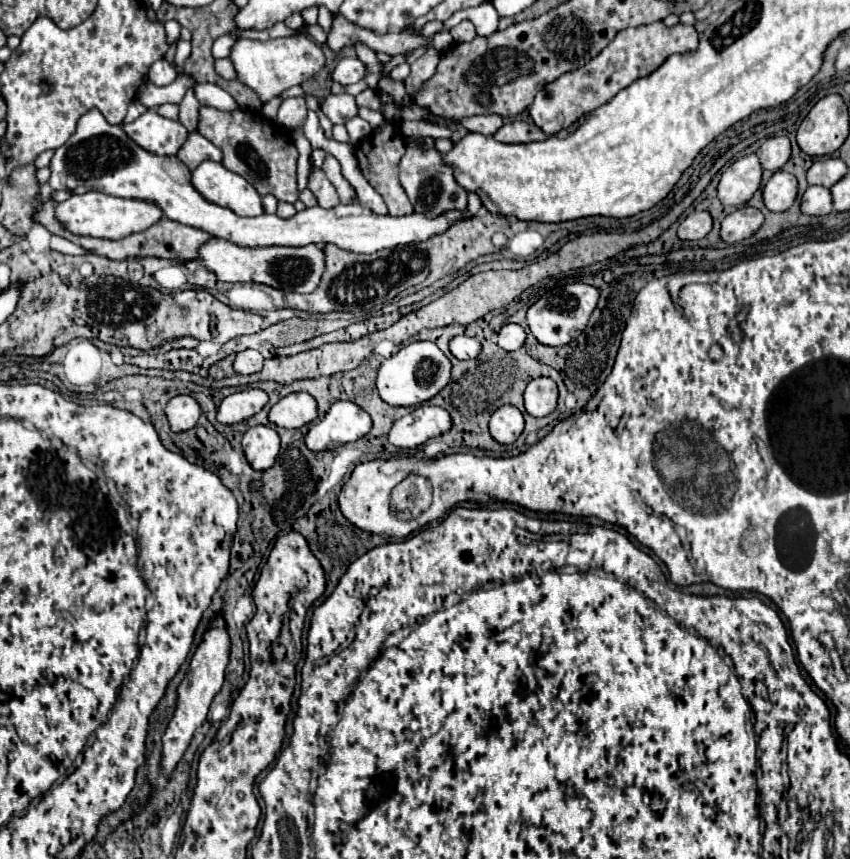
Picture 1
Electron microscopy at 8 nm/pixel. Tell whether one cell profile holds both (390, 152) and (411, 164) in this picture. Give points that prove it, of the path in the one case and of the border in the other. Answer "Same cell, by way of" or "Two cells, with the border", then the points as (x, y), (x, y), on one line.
Two cells, with the border (407, 146), (405, 155), (399, 164), (399, 180), (410, 200), (413, 212)

